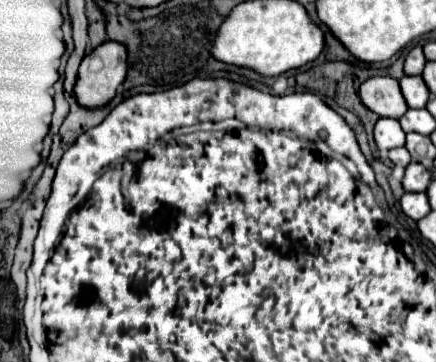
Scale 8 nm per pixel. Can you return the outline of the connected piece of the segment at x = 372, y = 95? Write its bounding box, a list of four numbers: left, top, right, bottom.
[360,76,408,118]

